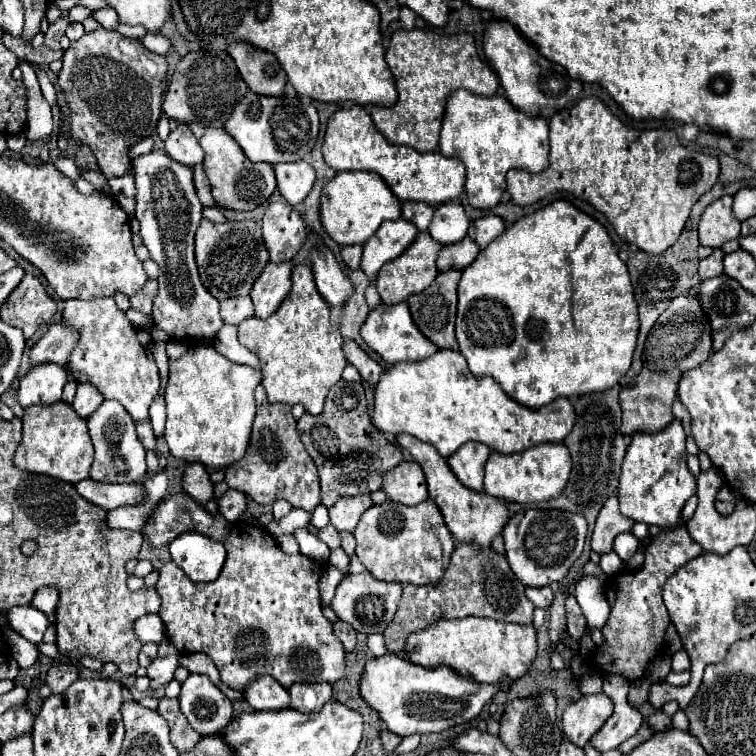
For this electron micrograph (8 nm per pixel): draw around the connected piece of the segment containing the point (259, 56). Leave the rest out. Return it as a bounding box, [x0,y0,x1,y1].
[227,42,287,96]

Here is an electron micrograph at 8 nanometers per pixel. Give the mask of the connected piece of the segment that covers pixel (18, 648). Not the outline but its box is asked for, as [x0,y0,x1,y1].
[3,628,39,670]

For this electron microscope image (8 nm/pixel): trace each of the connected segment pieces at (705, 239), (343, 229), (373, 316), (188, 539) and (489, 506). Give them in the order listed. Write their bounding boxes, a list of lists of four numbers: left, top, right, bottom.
[[699,196,741,248],[319,172,401,246],[361,302,437,364],[171,532,225,582],[395,434,509,548]]

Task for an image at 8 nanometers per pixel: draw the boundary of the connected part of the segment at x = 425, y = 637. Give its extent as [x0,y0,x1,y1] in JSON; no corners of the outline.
[405,618,537,684]

